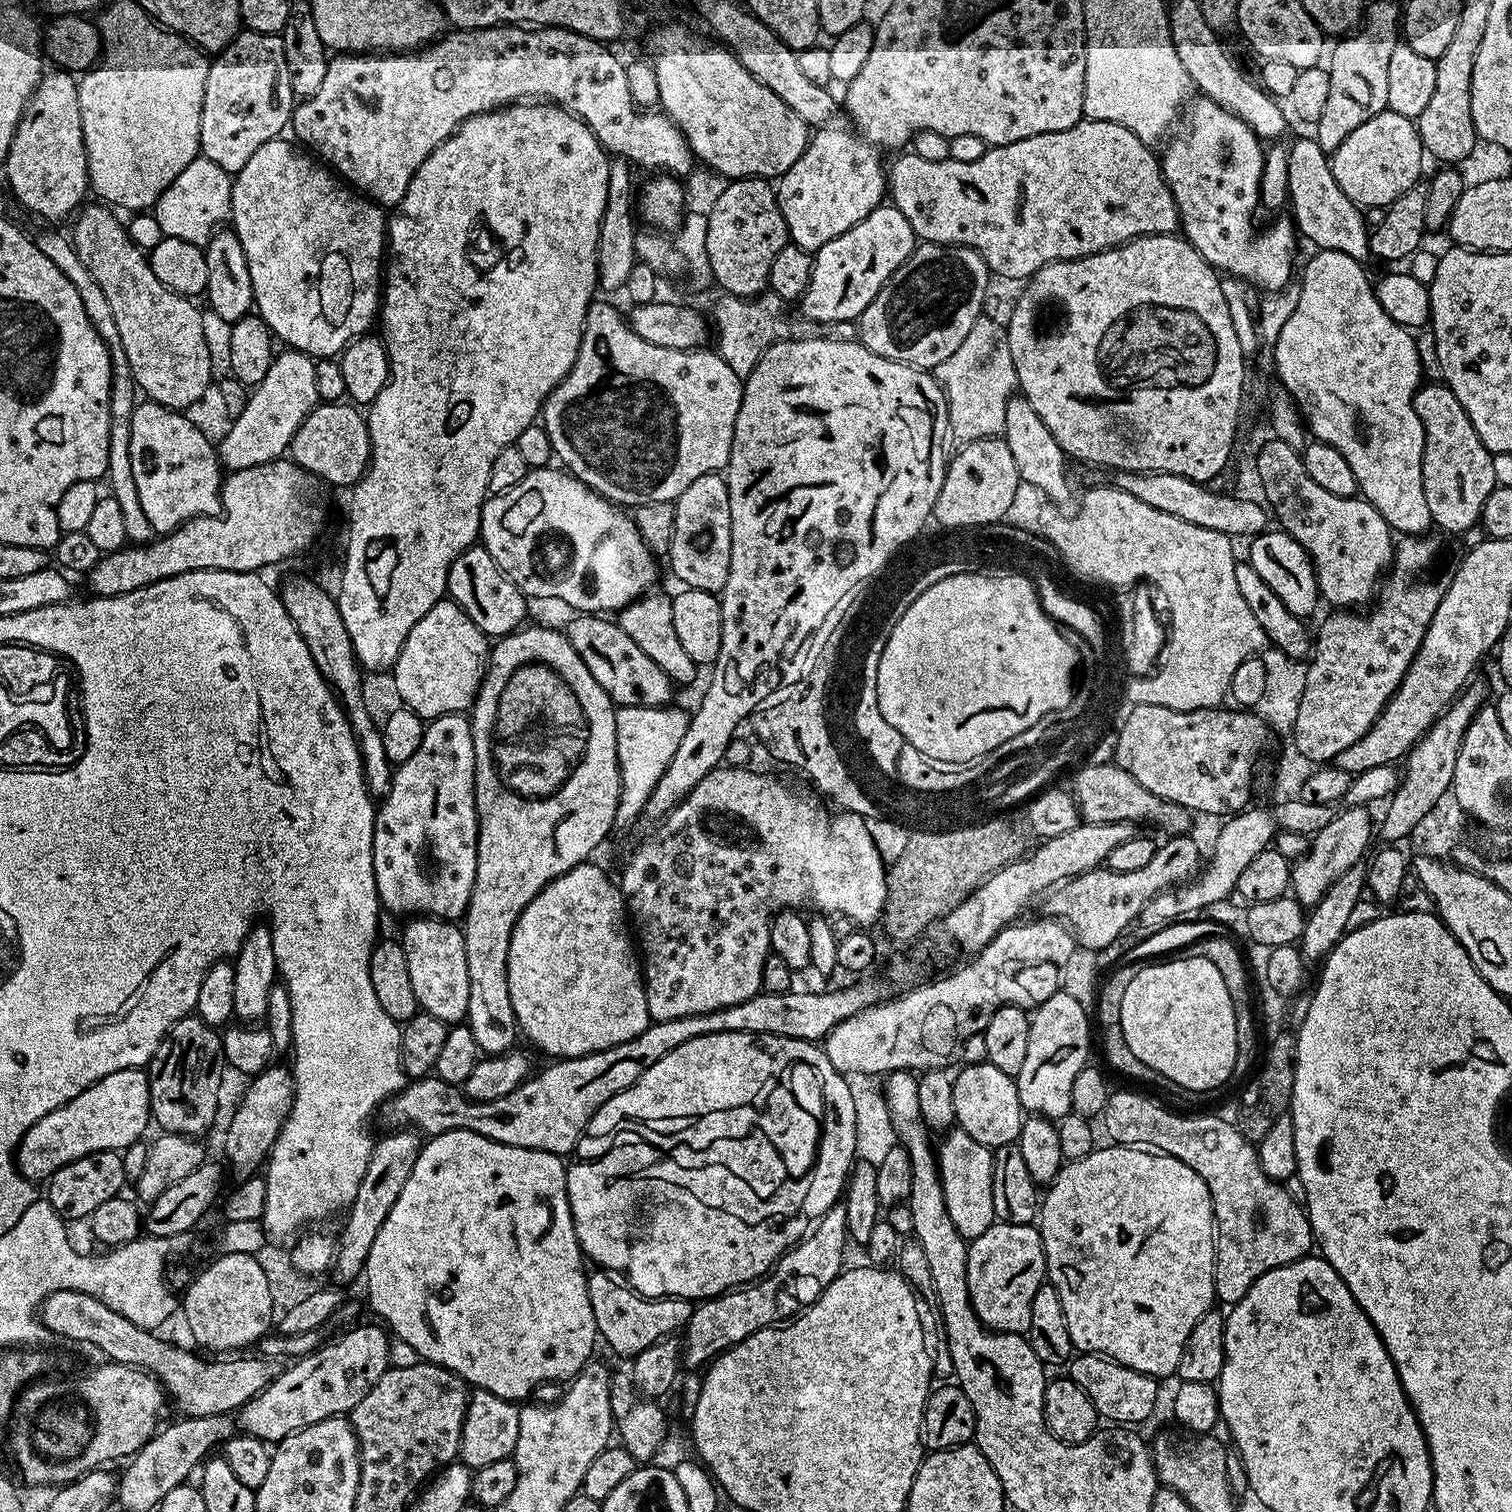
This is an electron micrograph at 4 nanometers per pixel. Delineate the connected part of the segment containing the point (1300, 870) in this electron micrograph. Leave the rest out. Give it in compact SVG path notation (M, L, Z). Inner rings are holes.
M1344 808L1337 811L1330 826L1322 826L1320 833L1311 837L1307 852L1290 868L1290 892L1301 904L1305 906L1316 904L1337 876L1341 876L1343 872L1365 859L1369 851L1368 839L1371 838L1372 832L1374 836L1374 824L1372 828L1372 820L1368 814L1370 814L1368 808Z

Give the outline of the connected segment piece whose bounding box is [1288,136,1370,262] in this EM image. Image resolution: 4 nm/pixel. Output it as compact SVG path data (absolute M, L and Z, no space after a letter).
M1313 137L1302 138L1295 143L1292 142L1289 147L1291 154L1289 167L1289 201L1290 209L1292 208L1293 221L1297 231L1316 244L1316 248L1324 251L1326 249L1338 250L1339 253L1350 254L1356 260L1365 261L1369 257L1368 237L1370 230L1365 219L1365 213L1359 205L1353 203L1346 194L1342 193L1341 187L1338 186L1337 180L1333 176L1331 161L1329 155L1318 146Z

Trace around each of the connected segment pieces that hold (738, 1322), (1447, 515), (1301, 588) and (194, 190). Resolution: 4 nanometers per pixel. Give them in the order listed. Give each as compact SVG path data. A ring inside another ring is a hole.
M838 1202L818 1221L809 1235L796 1247L788 1249L773 1264L768 1275L747 1286L703 1301L693 1311L692 1319L688 1321L683 1333L684 1338L682 1336L682 1352L686 1357L687 1367L689 1364L692 1367L689 1369L696 1370L700 1360L711 1361L717 1354L727 1352L738 1342L750 1338L750 1334L773 1327L777 1322L787 1321L809 1308L845 1267L844 1244L848 1243L846 1210L843 1203Z
M1443 382L1425 383L1416 389L1412 405L1424 427L1422 486L1433 525L1441 533L1464 532L1480 524L1486 498L1498 487L1493 453L1478 438L1462 402Z
M1265 530L1259 536L1251 537L1248 548L1247 563L1258 570L1258 578L1278 594L1282 606L1290 610L1290 614L1301 618L1308 618L1308 615L1316 608L1316 600L1321 599L1320 587L1316 581L1316 568L1308 557L1306 549L1294 539L1289 532L1283 530Z
M203 154L195 156L170 182L170 186L158 198L154 205L156 224L161 228L161 233L170 238L182 238L182 242L205 245L221 227L220 224L232 215L232 181L233 177L218 162L210 162Z

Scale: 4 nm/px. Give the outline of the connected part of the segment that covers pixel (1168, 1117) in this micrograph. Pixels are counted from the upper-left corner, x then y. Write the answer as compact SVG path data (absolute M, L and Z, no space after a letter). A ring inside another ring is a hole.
M1113 1091L1109 1095L1106 1106L1102 1113L1102 1121L1104 1120L1104 1128L1108 1131L1108 1136L1113 1145L1116 1146L1143 1146L1145 1149L1152 1150L1165 1155L1178 1158L1182 1162L1186 1162L1186 1166L1190 1166L1190 1170L1194 1170L1194 1174L1198 1174L1198 1178L1202 1178L1202 1182L1206 1182L1206 1190L1210 1190L1210 1198L1212 1199L1212 1213L1216 1219L1216 1300L1224 1303L1225 1306L1231 1306L1239 1302L1239 1300L1248 1293L1250 1286L1262 1274L1266 1274L1275 1268L1286 1266L1295 1260L1301 1260L1302 1257L1309 1255L1314 1248L1314 1237L1312 1234L1312 1224L1308 1220L1308 1214L1305 1205L1299 1199L1296 1200L1287 1192L1285 1185L1279 1180L1272 1180L1262 1170L1260 1158L1257 1149L1254 1147L1253 1141L1247 1140L1242 1135L1235 1123L1223 1120L1220 1116L1179 1116L1179 1111L1169 1110L1163 1103L1155 1104L1152 1100L1147 1100L1144 1096L1139 1096L1136 1092L1116 1092Z

